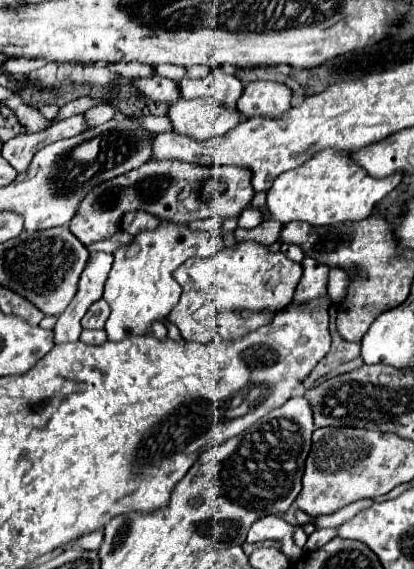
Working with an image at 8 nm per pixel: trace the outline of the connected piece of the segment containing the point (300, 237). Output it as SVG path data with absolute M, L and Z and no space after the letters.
M289 222L281 228L281 244L297 244L303 246L311 234L313 226L309 226L307 222Z

